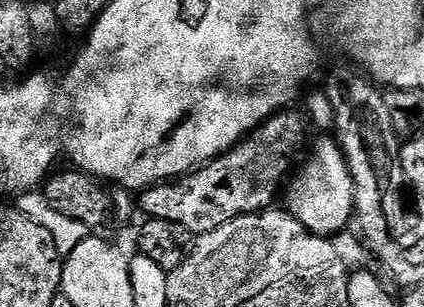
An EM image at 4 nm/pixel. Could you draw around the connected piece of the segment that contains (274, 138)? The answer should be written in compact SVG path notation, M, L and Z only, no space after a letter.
M295 111L275 113L263 124L251 130L228 153L193 173L162 185L153 185L138 194L137 205L151 219L181 223L192 235L202 235L229 223L246 213L262 213L276 204L275 196L284 188L291 169L291 160L303 145L303 117Z

